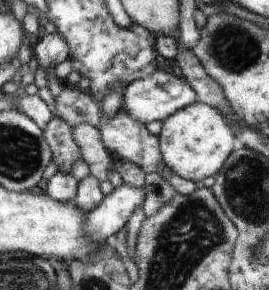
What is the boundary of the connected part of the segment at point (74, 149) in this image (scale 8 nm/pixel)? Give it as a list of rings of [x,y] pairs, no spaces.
[[[53,116],[43,130],[44,142],[51,152],[51,161],[56,163],[61,173],[78,173],[76,169],[72,172],[74,163],[81,160],[84,162],[80,147],[73,137],[73,128],[64,119]]]

